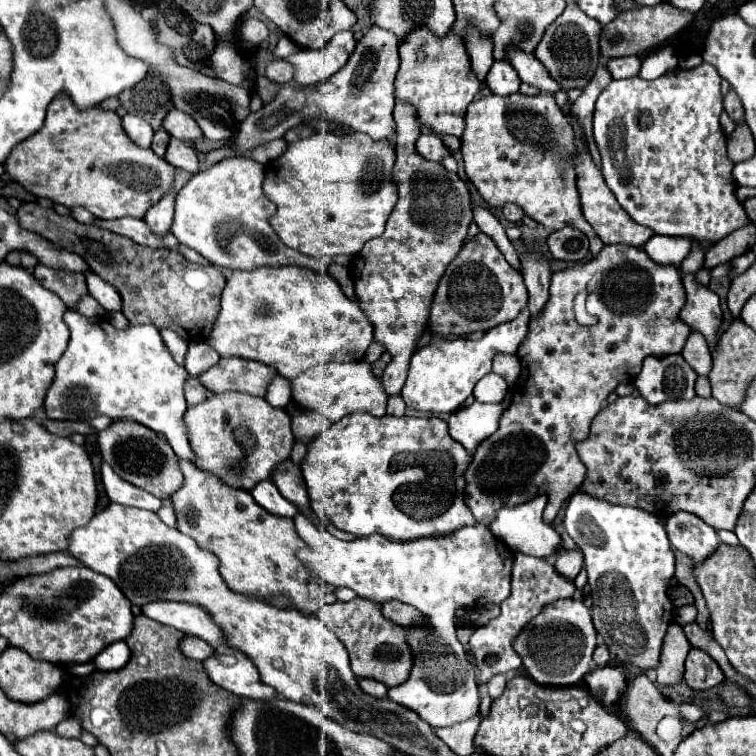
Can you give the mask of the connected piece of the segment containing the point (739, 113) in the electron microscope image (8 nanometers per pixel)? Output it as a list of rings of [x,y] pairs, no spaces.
[[[730,89],[730,91],[726,93],[726,97],[724,97],[724,111],[726,111],[726,113],[728,113],[736,123],[740,123],[740,121],[744,119],[742,101],[740,101],[740,97],[736,95],[734,89]]]

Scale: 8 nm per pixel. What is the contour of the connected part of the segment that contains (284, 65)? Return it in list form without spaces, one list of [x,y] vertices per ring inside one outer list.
[[[274,59],[268,67],[266,67],[266,77],[274,83],[290,83],[292,81],[292,75],[294,75],[294,69],[292,65],[288,65],[288,61],[284,59]]]

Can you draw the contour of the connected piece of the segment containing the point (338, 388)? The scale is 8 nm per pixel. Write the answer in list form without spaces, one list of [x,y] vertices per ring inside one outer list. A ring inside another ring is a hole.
[[[366,361],[328,363],[324,367],[316,365],[306,369],[300,377],[292,379],[292,399],[302,409],[320,411],[330,423],[336,423],[354,411],[364,411],[374,417],[382,417],[386,415],[388,403],[388,395],[382,389],[382,381],[374,377]]]

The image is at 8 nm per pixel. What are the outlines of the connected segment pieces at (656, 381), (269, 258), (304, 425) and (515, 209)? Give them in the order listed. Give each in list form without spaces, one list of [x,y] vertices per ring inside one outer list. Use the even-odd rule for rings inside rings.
[[[682,355],[646,357],[634,385],[650,405],[658,405],[668,399],[694,399],[696,377]]]
[[[230,157],[198,171],[176,195],[170,233],[186,247],[198,251],[218,267],[256,269],[262,265],[308,265],[308,259],[284,247],[272,231],[268,217],[276,205],[262,191],[264,165],[254,159]]]
[[[304,411],[302,415],[292,417],[292,431],[294,431],[296,439],[312,441],[314,437],[318,437],[328,427],[330,427],[330,423],[316,411]]]
[[[504,205],[502,207],[502,213],[504,213],[504,217],[510,221],[510,223],[520,223],[520,219],[522,219],[522,215],[524,215],[524,211],[518,207],[518,205]]]

